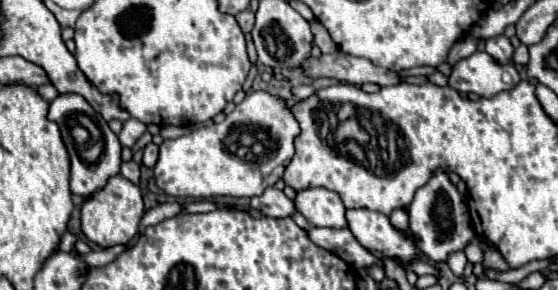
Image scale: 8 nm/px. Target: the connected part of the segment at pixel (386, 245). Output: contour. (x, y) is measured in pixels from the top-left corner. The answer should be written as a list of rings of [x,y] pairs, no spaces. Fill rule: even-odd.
[[[347,209],[345,213],[347,217],[347,227],[349,231],[355,235],[355,239],[367,247],[369,251],[373,253],[383,253],[385,257],[397,257],[401,263],[409,263],[411,259],[415,259],[415,255],[419,253],[417,247],[413,245],[413,239],[411,239],[411,233],[407,235],[399,235],[399,231],[395,231],[389,223],[389,217],[383,215],[383,213],[377,213],[377,211],[371,211],[371,209]]]

